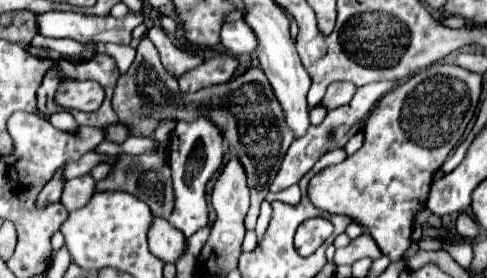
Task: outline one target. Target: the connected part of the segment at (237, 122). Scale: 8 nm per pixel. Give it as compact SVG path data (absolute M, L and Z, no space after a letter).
M144 37L136 49L134 63L118 79L112 107L118 119L128 125L130 131L140 131L142 135L152 135L156 125L164 119L192 121L200 115L210 117L228 139L230 151L238 155L246 169L250 187L250 209L244 217L244 225L246 231L254 229L260 203L266 199L268 187L274 181L290 143L294 141L294 133L290 133L286 125L286 115L282 113L282 107L278 105L278 99L274 97L274 91L260 67L252 67L244 75L222 85L210 85L196 93L180 93L178 81L162 67L158 51L150 43L150 39Z

